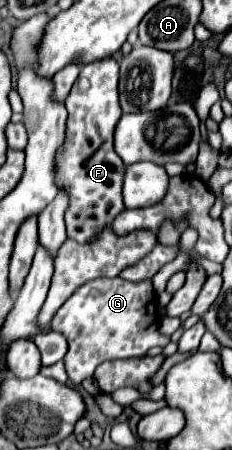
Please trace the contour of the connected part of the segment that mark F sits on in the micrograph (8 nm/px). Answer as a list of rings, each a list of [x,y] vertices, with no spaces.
[[[115,58],[95,60],[81,68],[79,80],[65,100],[69,118],[65,142],[55,154],[55,184],[61,184],[63,192],[69,196],[69,206],[65,210],[67,238],[79,244],[95,240],[125,210],[121,196],[125,164],[113,150],[113,132],[123,114],[117,96],[117,80],[119,64]]]

